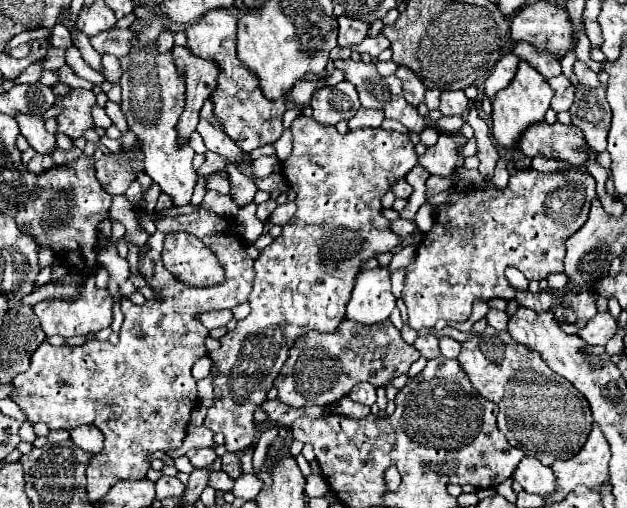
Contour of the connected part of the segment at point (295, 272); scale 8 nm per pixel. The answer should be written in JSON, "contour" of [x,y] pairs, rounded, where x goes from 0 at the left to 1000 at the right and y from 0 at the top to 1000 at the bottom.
{"contour":[[[483,224],[467,236],[464,260],[467,307],[451,323],[451,343],[461,370],[474,382],[474,417],[464,437],[451,445],[451,457],[435,472],[435,480],[419,488],[416,504],[407,512],[404,571],[397,579],[400,618],[378,634],[378,646],[349,669],[352,685],[333,693],[349,736],[340,748],[343,791],[333,803],[324,839],[359,858],[362,890],[381,890],[404,874],[404,811],[426,783],[435,748],[445,740],[455,709],[461,705],[467,673],[493,650],[531,654],[550,626],[550,602],[563,571],[563,547],[569,543],[569,531],[576,531],[576,516],[640,480],[640,469],[620,453],[620,433],[608,425],[611,409],[604,394],[624,370],[624,358],[649,346],[649,339],[665,323],[662,283],[652,268],[611,252],[560,256],[544,268],[534,248],[509,244],[502,232],[490,232]]]}

